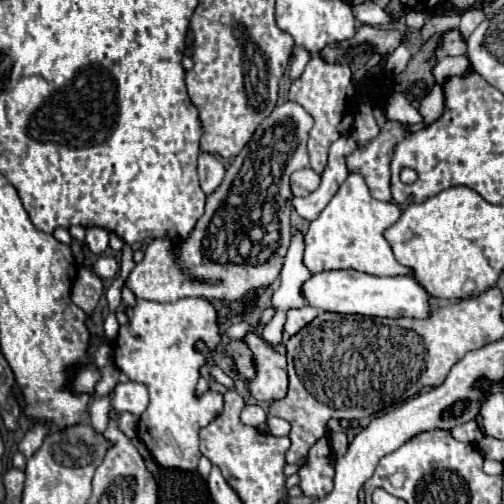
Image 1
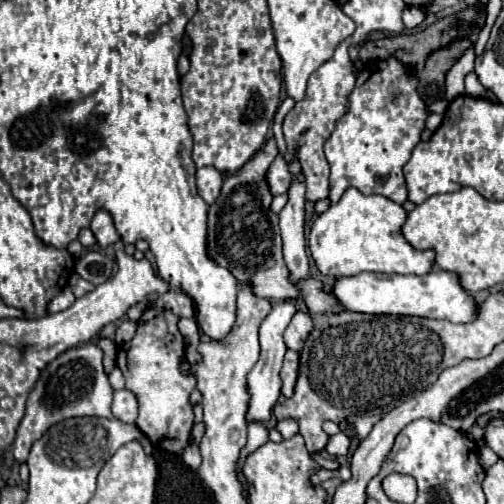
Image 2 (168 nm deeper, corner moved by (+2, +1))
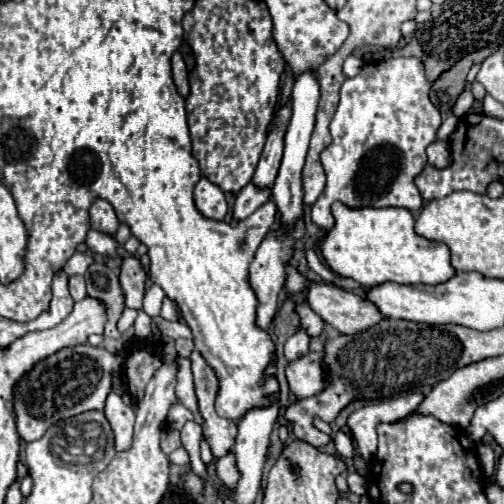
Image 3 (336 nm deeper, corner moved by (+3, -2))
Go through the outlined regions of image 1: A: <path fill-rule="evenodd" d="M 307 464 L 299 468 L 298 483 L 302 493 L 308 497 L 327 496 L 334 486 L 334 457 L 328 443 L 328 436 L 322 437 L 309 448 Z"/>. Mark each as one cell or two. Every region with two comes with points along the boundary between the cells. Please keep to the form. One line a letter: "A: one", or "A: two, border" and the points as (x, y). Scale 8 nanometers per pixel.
A: one

